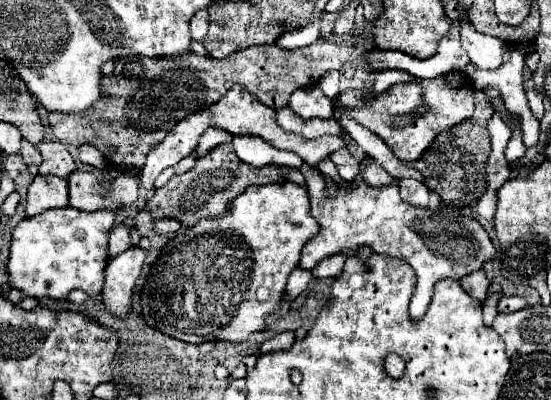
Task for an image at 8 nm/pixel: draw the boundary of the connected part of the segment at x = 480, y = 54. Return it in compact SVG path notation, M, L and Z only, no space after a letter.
M461 24L461 42L463 48L469 52L471 62L481 70L497 70L499 68L499 56L497 52L503 52L503 42L493 40L491 36L479 34L473 30L471 24Z

